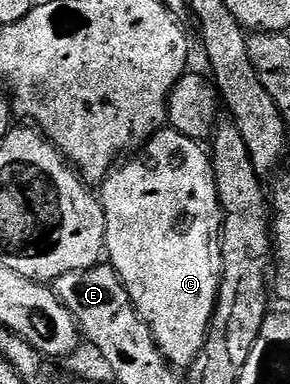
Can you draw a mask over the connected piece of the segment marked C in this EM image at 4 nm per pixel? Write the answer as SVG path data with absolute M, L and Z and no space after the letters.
M166 126L152 136L136 155L126 159L120 166L114 167L99 188L99 199L105 211L104 255L107 257L108 263L112 264L113 269L119 274L140 317L149 325L160 352L167 357L170 364L177 368L184 368L183 366L189 365L194 359L195 362L202 355L210 318L213 316L213 308L217 300L218 286L221 285L221 222L223 219L221 203L215 186L213 161L210 153L206 149L204 152L201 147L202 145L198 141L179 134L171 126Z

